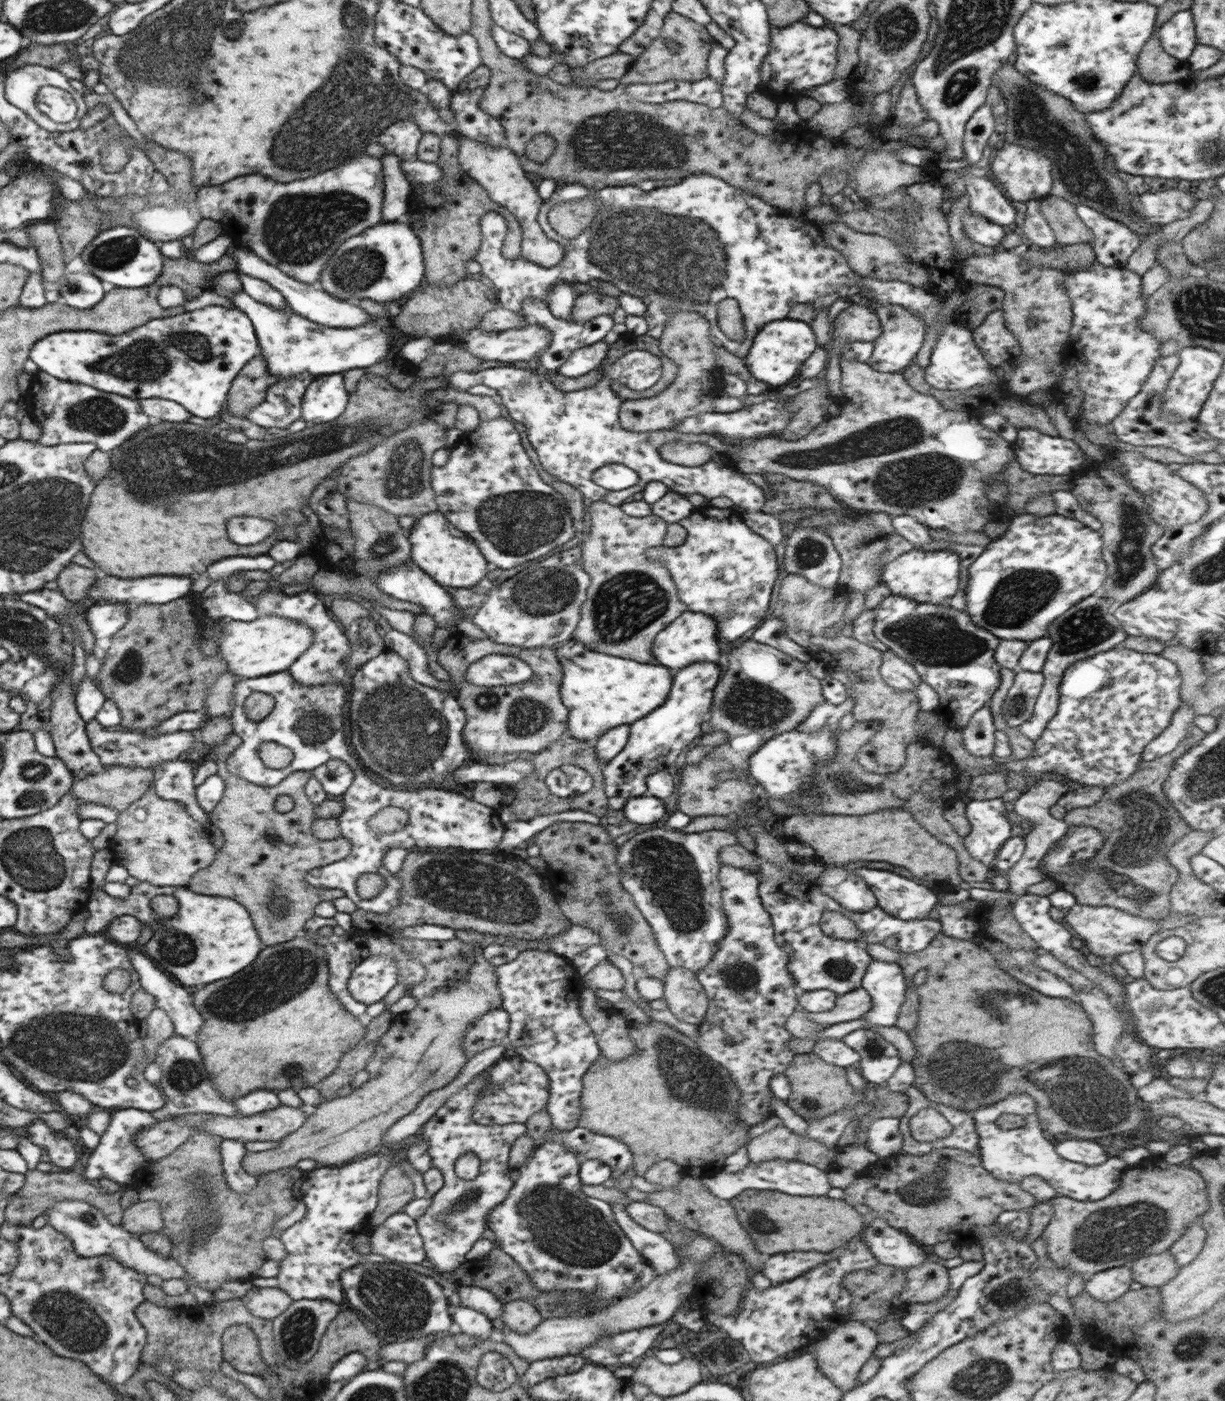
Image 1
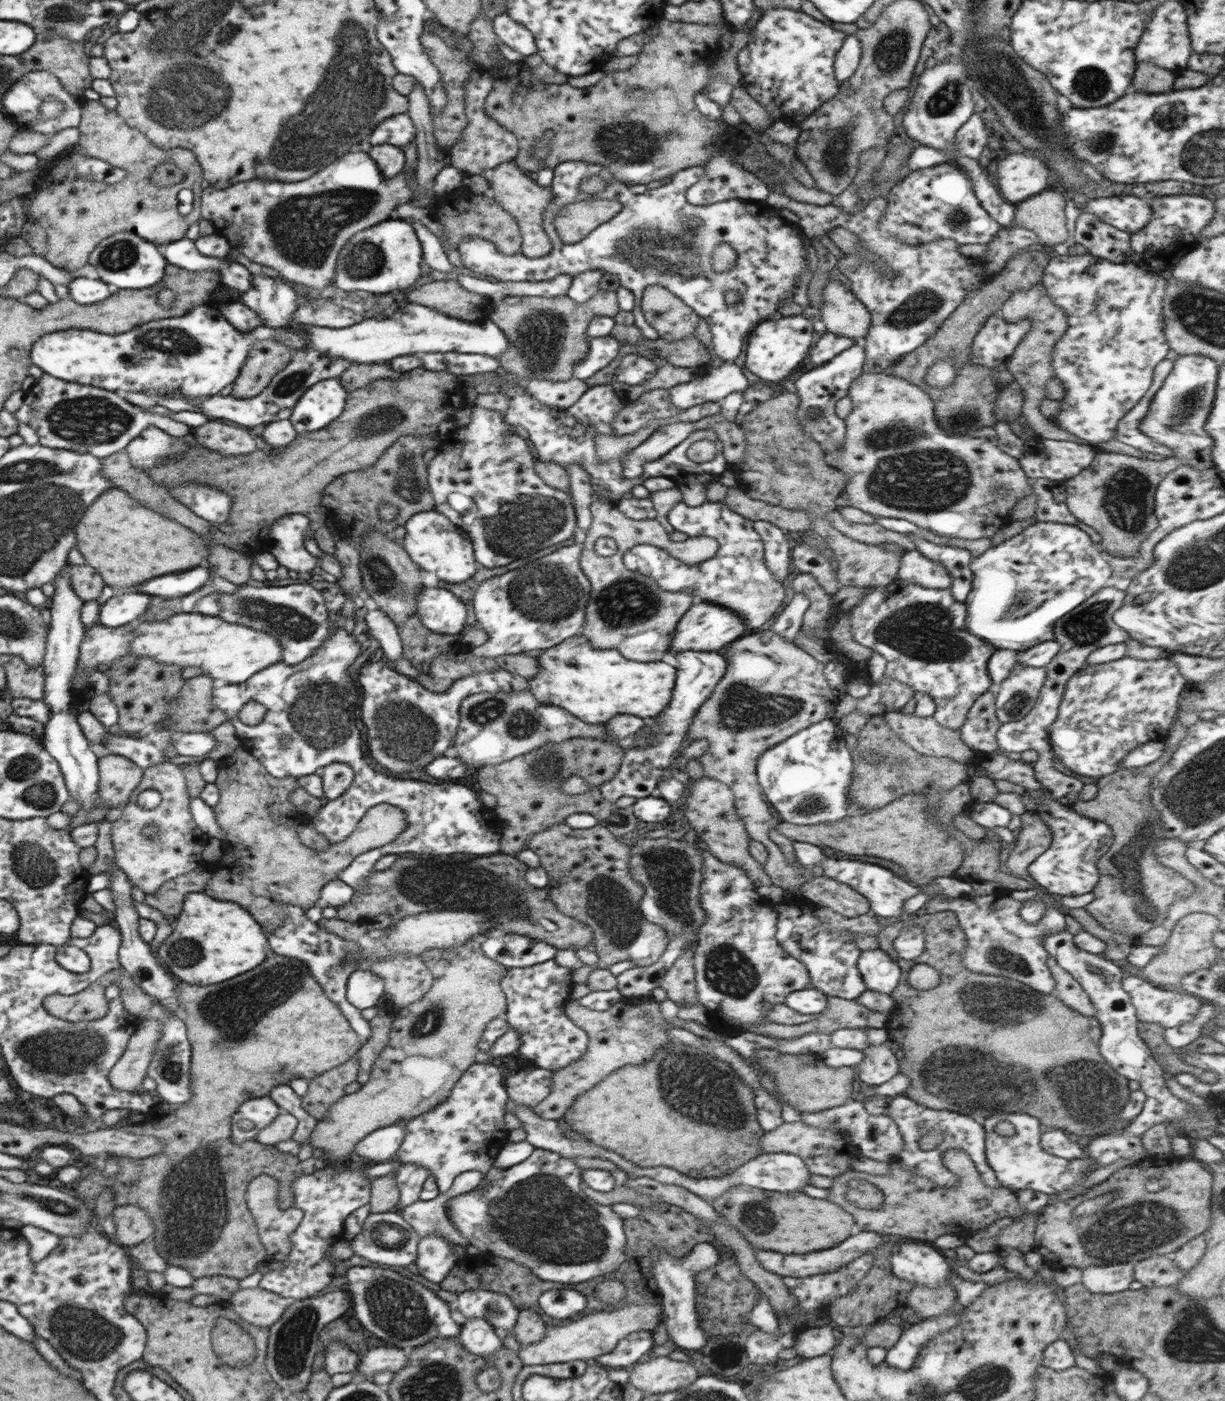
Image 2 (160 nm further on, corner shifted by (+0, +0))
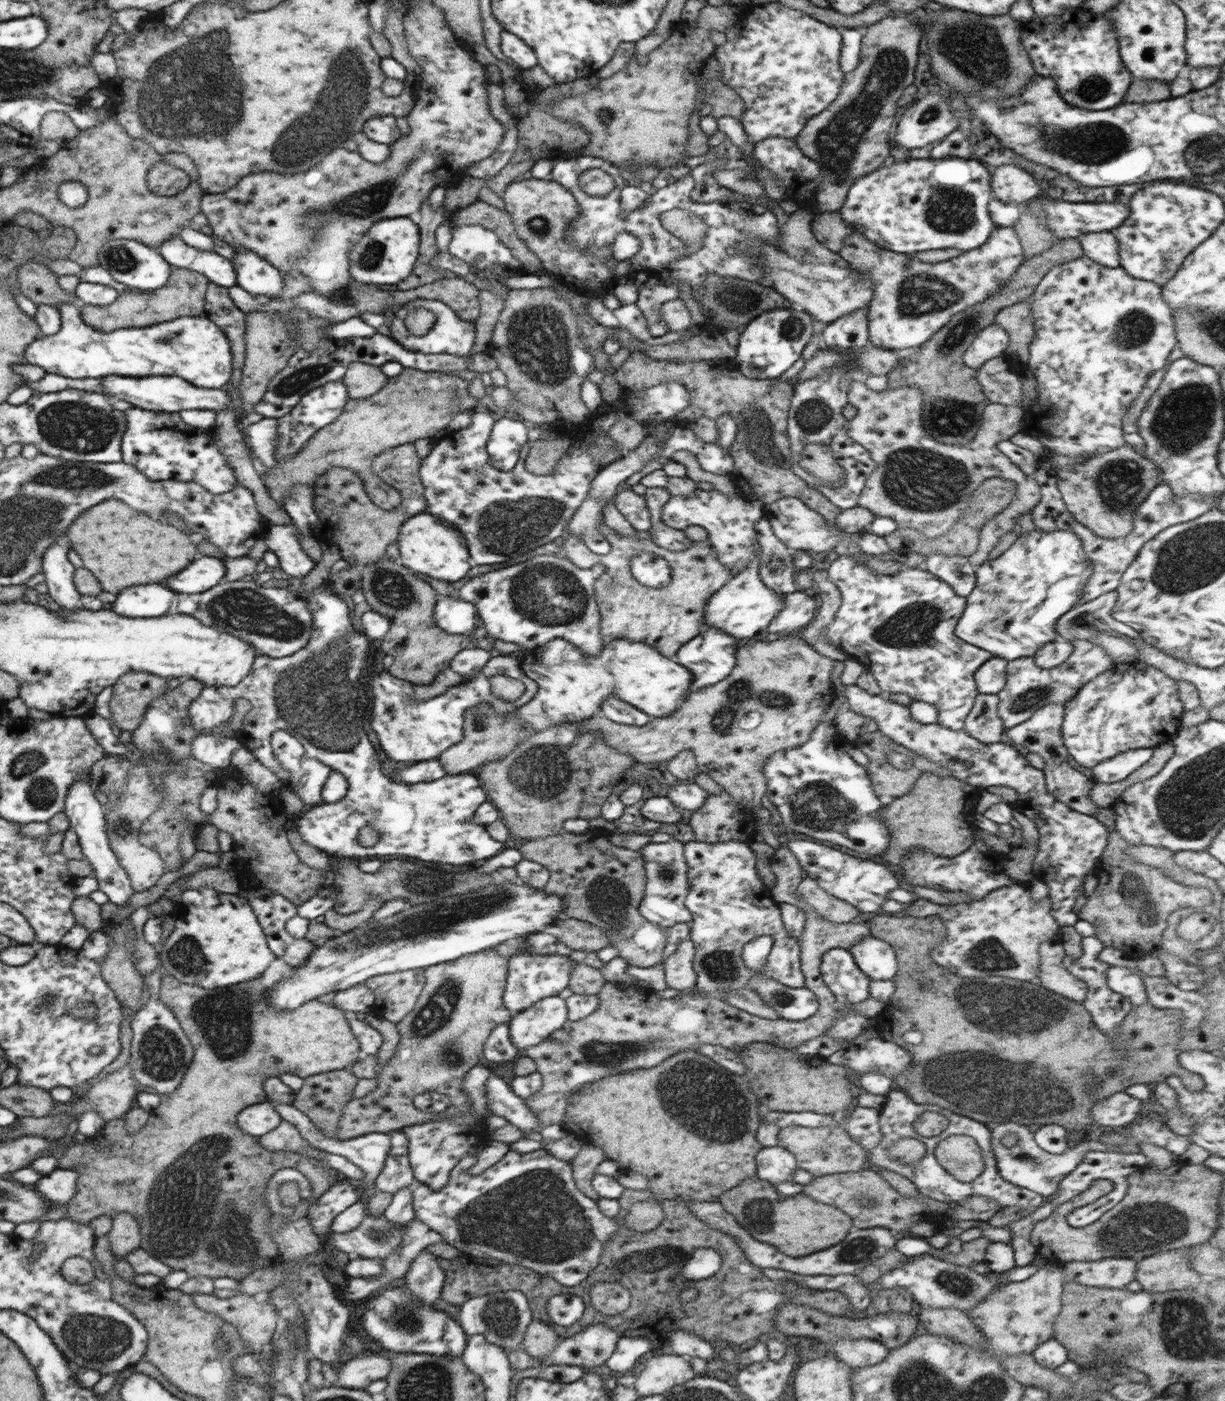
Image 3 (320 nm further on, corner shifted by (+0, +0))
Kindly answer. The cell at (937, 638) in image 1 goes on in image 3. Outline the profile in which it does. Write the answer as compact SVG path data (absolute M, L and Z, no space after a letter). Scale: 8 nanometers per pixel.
M838 555L836 559L829 561L824 568L827 572L827 578L837 587L841 600L840 605L834 614L833 622L831 622L829 626L823 628L820 633L821 636L824 636L825 640L827 640L831 646L835 646L835 648L839 649L843 658L854 658L859 664L862 664L866 669L870 670L873 678L877 682L877 686L883 694L907 694L913 701L920 700L921 702L932 704L938 710L938 717L936 718L937 723L951 730L961 729L965 717L968 715L974 698L978 693L973 678L974 672L981 664L992 657L986 650L971 646L953 634L957 619L961 616L961 613L964 612L966 597L957 596L953 592L953 589L949 588L948 584L945 584L945 582L939 580L936 576L933 576L933 574L923 570L921 567L903 567L896 573L880 575L873 569L867 568L863 563L856 561L852 556Z

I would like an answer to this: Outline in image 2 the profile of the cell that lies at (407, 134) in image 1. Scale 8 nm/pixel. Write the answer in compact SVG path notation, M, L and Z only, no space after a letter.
M401 113L378 122L367 137L370 145L389 144L399 149L413 142L414 126L408 114Z

